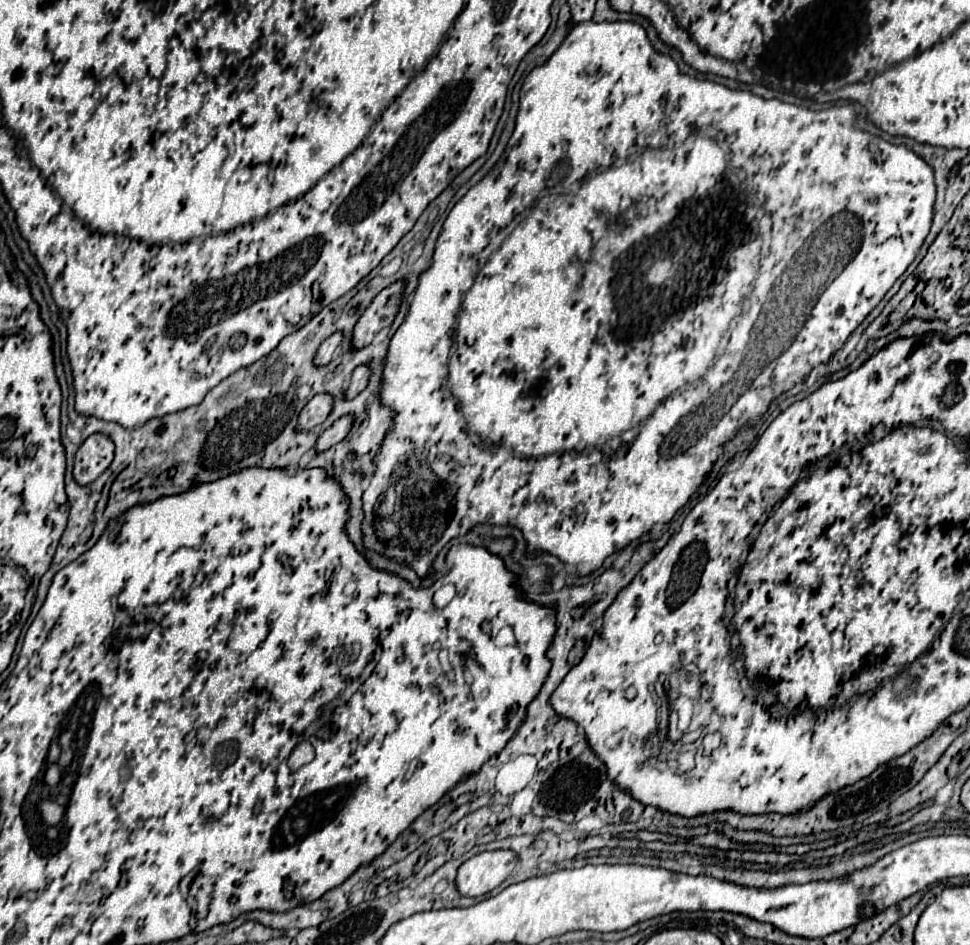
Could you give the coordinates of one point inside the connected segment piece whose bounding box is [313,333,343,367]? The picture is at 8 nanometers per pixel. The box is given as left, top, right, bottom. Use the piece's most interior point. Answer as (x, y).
(325, 352)

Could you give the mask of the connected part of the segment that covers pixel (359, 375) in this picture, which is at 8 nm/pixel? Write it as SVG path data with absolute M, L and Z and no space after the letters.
M359 365L349 379L349 387L343 391L343 399L357 397L367 387L367 379L369 379L369 369L365 365Z

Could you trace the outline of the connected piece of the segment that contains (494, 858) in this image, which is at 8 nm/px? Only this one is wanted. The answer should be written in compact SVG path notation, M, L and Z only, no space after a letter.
M485 851L467 859L457 871L457 891L465 897L481 897L499 887L515 869L517 855L513 851Z

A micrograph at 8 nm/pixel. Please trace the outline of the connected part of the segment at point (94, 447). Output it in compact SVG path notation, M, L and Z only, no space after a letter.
M101 433L83 441L75 457L73 477L79 485L93 483L113 461L113 441Z

